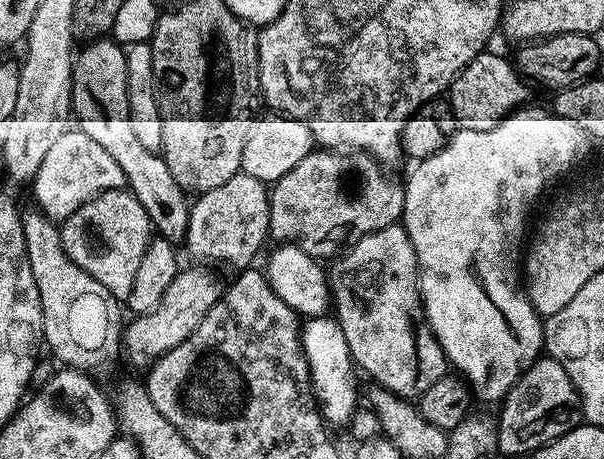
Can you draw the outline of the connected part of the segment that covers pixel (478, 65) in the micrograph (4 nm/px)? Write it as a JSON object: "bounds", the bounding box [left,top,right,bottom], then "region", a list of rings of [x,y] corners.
{"bounds":[450,50,529,130],"region":[[[492,50],[476,55],[465,68],[457,74],[450,89],[452,112],[460,128],[470,130],[490,130],[505,116],[509,116],[525,103],[529,85],[525,83],[515,63],[504,56],[495,56]]]}

